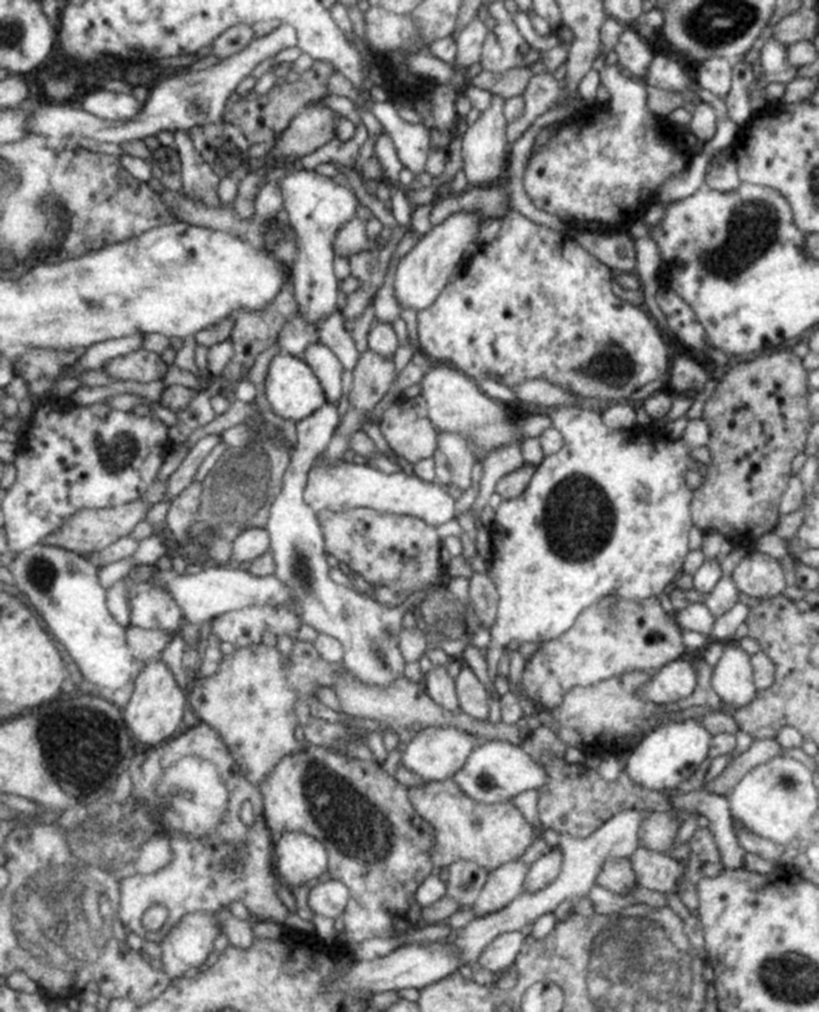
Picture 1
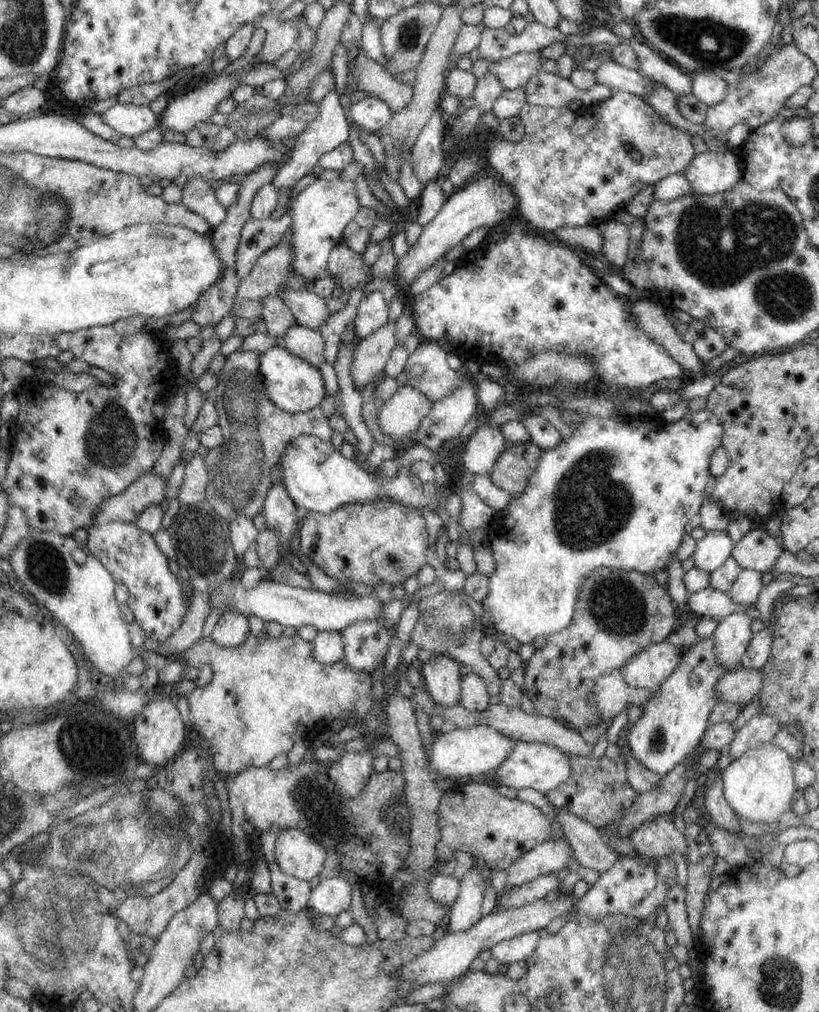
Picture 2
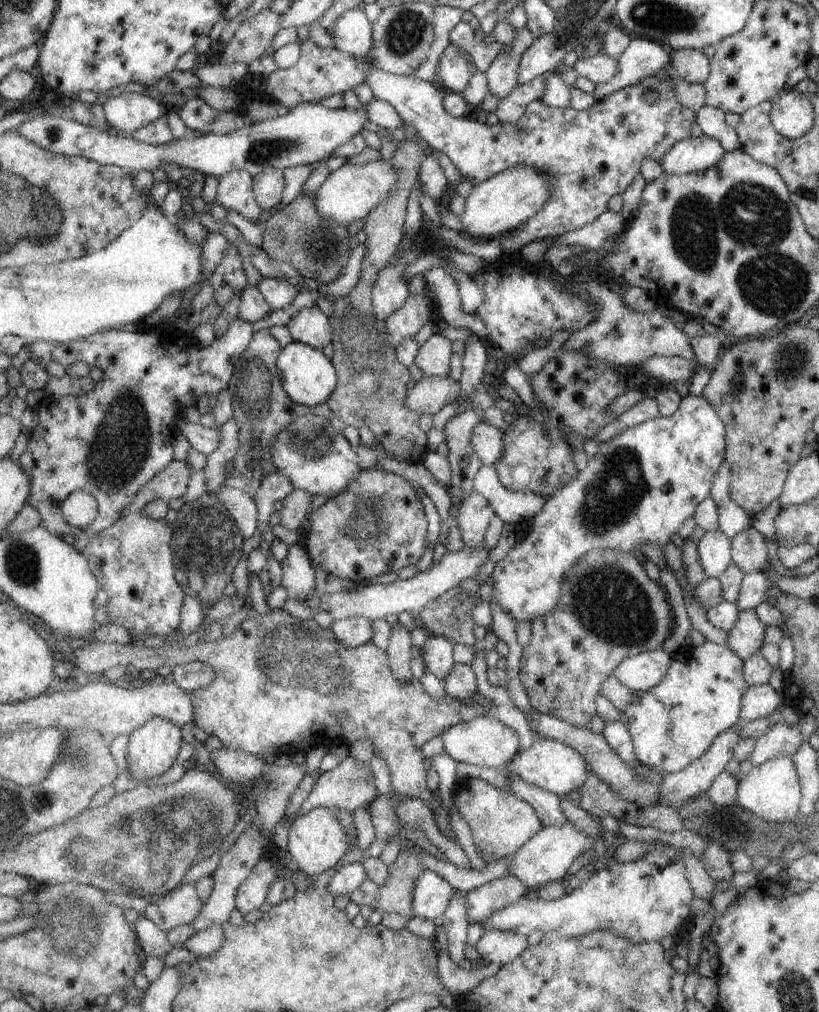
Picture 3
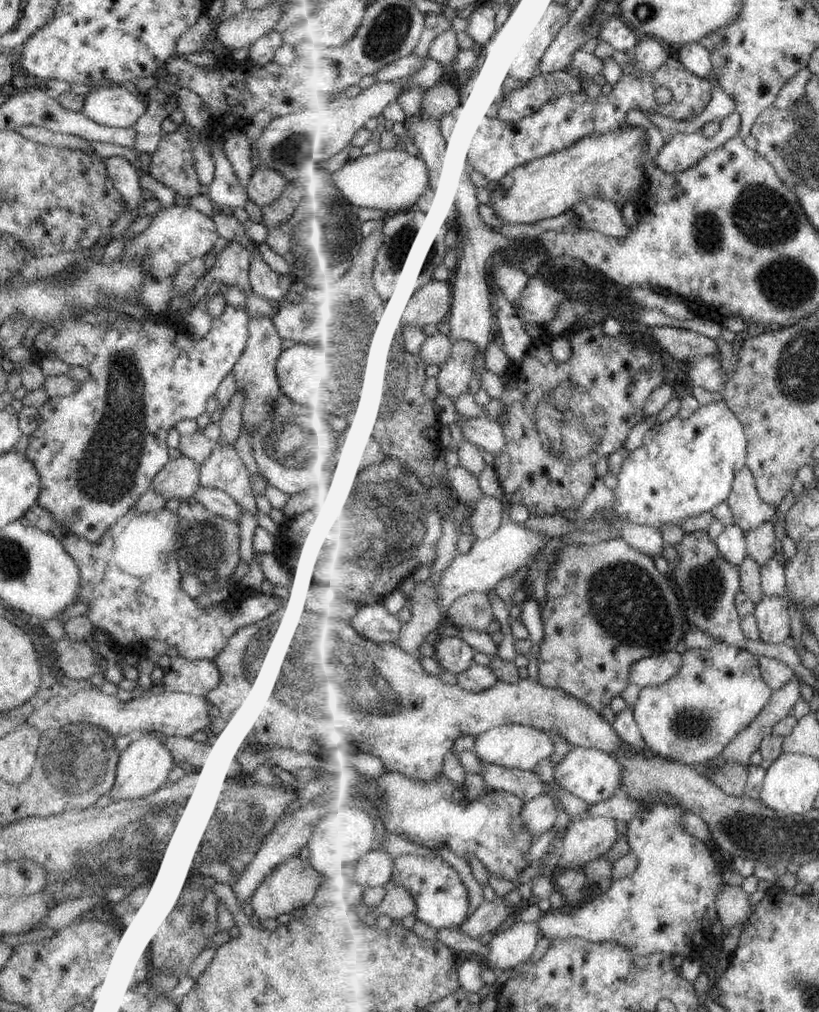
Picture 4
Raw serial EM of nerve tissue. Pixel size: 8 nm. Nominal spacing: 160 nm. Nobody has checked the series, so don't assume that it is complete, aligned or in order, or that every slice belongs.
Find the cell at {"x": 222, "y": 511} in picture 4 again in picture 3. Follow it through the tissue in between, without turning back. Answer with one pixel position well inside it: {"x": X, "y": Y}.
{"x": 244, "y": 509}

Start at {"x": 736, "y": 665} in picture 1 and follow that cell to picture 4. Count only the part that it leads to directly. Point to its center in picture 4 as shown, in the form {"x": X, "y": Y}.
{"x": 772, "y": 613}

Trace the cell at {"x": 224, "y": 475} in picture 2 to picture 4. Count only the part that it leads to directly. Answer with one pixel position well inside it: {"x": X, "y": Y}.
{"x": 257, "y": 371}

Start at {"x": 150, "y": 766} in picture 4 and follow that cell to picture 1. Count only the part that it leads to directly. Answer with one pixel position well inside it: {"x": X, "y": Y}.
{"x": 155, "y": 712}

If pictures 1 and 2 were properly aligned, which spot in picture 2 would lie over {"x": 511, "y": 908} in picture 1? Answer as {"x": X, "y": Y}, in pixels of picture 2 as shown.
{"x": 522, "y": 901}

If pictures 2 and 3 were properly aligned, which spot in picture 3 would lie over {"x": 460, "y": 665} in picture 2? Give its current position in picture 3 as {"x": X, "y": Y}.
{"x": 455, "y": 653}

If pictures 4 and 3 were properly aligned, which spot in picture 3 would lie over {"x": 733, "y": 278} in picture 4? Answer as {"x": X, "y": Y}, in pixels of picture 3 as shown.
{"x": 722, "y": 278}

